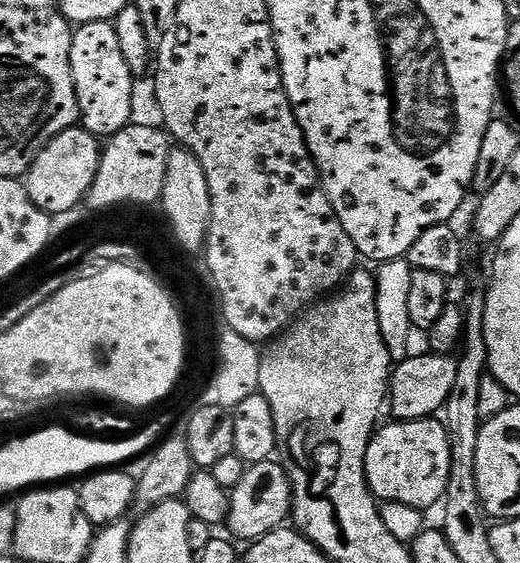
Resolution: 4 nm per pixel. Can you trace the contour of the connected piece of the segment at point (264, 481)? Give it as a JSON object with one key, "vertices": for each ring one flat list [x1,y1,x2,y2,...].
{"vertices":[[276,462,251,464,238,486,231,488,226,527,233,531,231,534,237,540,255,541,289,522,292,513,292,477,287,466,284,468]]}

